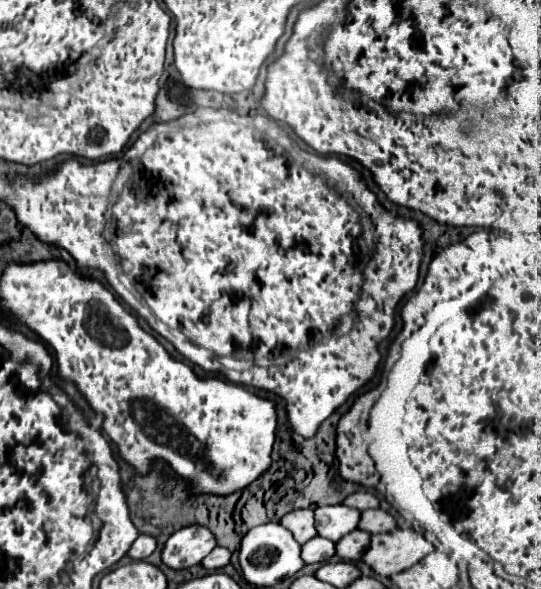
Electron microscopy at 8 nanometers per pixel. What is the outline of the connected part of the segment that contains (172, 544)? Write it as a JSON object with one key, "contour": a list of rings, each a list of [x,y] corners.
{"contour":[[[188,525],[176,531],[164,545],[162,561],[172,569],[188,569],[200,563],[216,547],[214,533],[204,525]]]}

